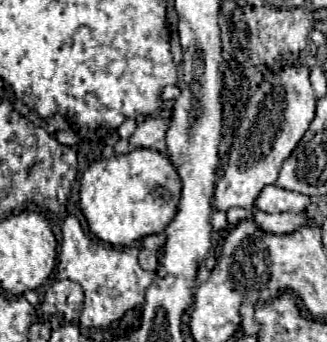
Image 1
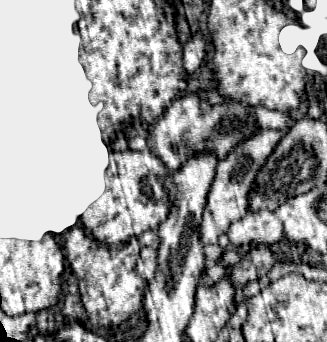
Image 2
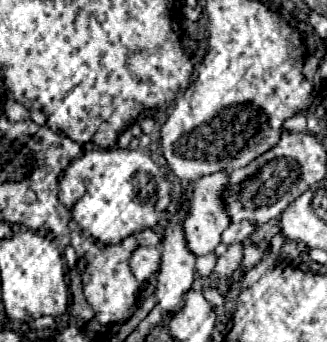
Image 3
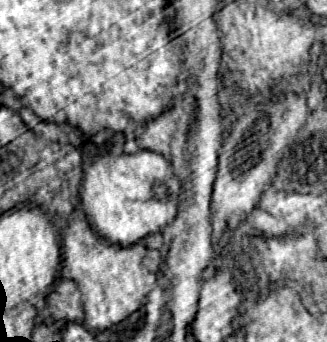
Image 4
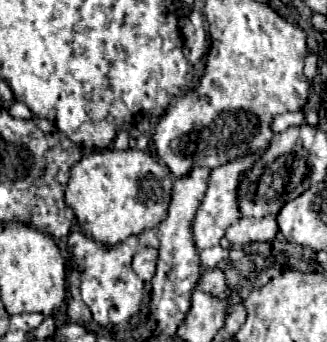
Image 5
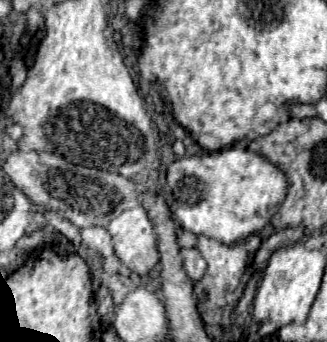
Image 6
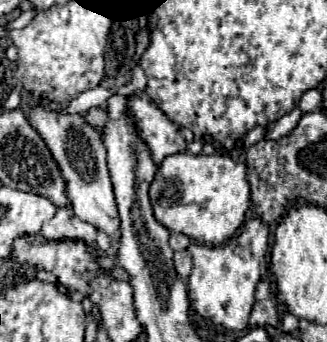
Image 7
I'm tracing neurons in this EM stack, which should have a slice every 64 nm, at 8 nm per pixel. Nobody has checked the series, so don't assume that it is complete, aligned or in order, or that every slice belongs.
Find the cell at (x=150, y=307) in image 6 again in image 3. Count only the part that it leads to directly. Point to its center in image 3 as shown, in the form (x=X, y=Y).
(x=192, y=328)

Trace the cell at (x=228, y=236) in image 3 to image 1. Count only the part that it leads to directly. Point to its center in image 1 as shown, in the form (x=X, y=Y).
(x=275, y=224)

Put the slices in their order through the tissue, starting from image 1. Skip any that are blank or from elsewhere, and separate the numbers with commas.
1, 4, 7, 2, 5, 3, 6

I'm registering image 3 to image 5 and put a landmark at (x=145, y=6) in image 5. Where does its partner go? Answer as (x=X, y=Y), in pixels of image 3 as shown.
(x=145, y=6)

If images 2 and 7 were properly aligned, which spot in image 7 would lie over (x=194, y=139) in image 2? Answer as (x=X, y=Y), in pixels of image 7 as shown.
(x=130, y=134)

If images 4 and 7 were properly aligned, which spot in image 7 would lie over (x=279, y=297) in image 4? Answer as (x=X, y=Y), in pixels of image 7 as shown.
(x=47, y=298)

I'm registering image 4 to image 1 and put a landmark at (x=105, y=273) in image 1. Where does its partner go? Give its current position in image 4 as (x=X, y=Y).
(x=111, y=273)

